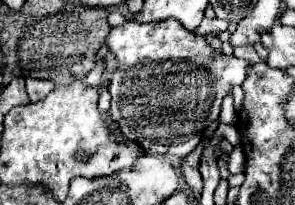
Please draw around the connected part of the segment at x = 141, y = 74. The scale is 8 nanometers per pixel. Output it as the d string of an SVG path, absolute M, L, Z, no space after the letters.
M128 19L124 25L110 29L106 45L120 63L110 83L110 115L128 139L138 141L142 147L146 147L146 151L158 151L162 155L186 157L192 153L202 141L204 131L218 121L222 99L234 85L244 83L246 71L252 67L252 63L246 59L236 59L234 55L214 51L204 35L196 35L194 31L184 29L176 19L158 23L138 23Z

